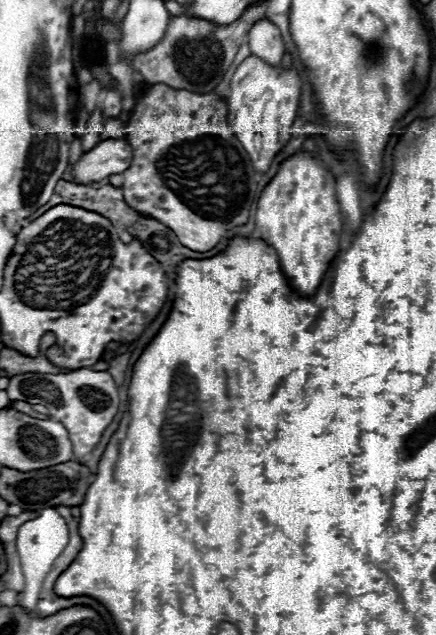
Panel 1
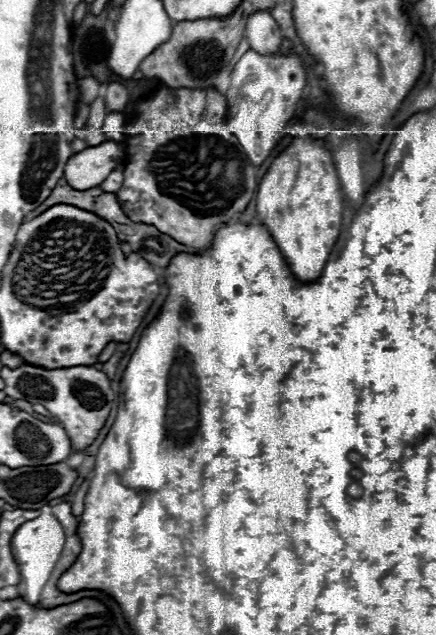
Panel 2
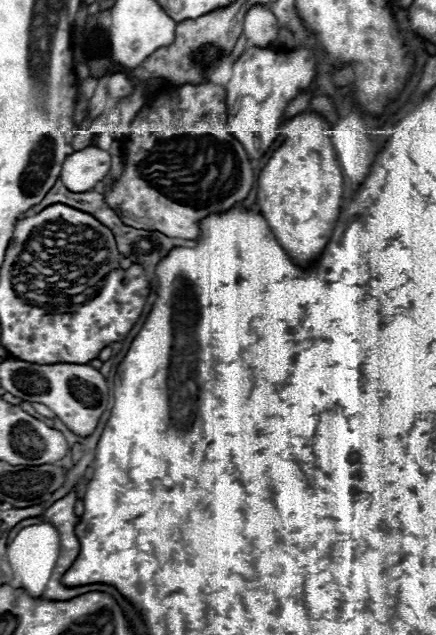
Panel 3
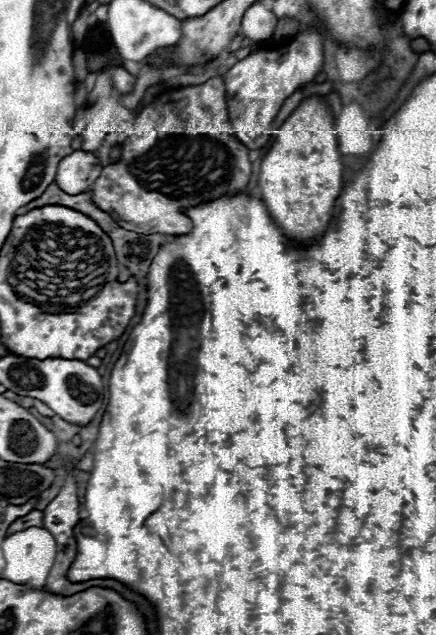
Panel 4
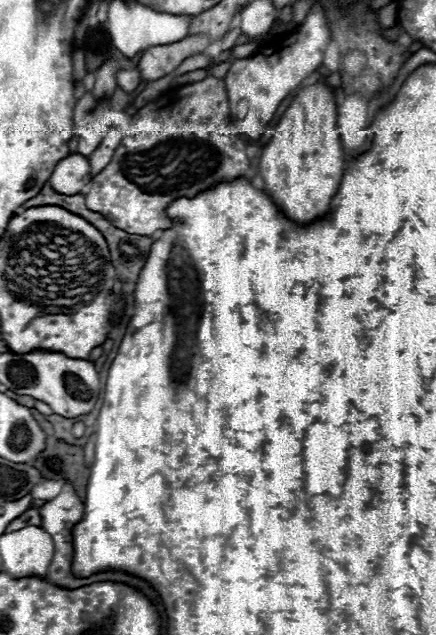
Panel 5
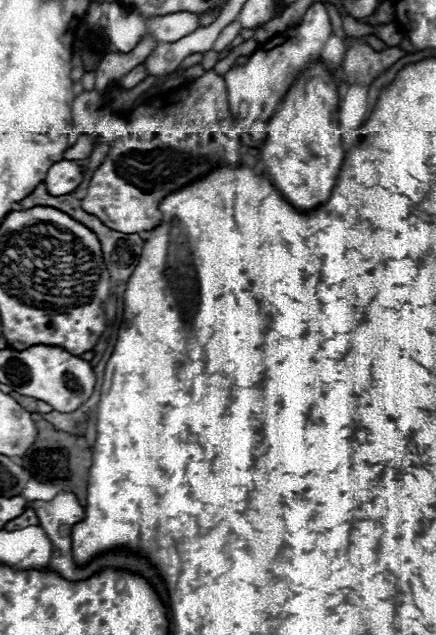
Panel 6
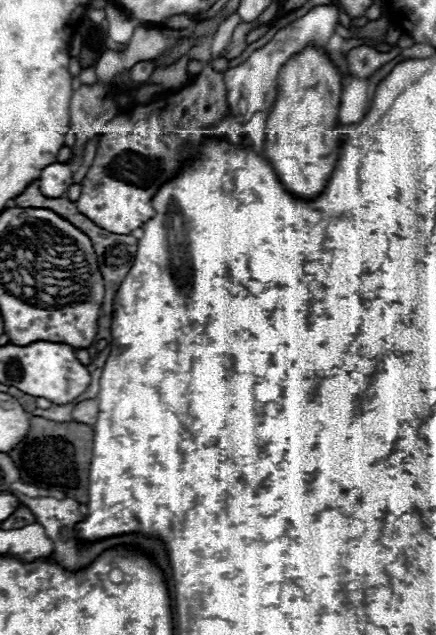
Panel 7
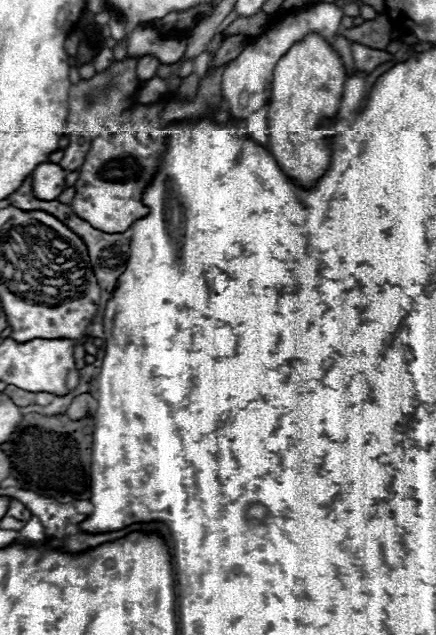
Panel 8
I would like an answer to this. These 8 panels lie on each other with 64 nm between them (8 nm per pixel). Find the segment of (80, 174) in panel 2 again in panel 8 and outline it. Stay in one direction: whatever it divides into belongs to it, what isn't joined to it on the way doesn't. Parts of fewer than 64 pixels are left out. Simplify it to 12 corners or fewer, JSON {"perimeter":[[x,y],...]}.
{"perimeter":[[40,164],[32,172],[32,192],[54,200],[66,188],[58,164]]}

